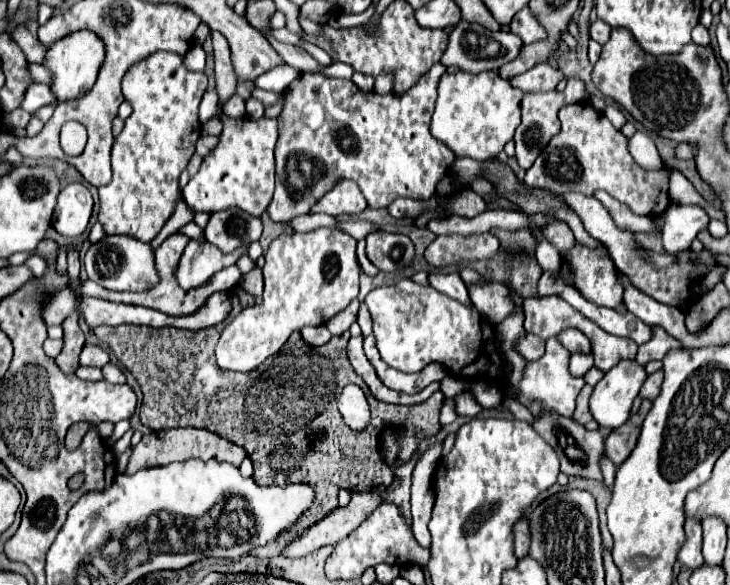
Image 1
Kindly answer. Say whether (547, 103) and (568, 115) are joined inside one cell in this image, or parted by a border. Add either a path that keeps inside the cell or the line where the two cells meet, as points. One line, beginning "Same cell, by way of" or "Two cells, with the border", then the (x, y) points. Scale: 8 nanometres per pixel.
Two cells, with the border (526, 171), (531, 166), (534, 166), (535, 160), (547, 147), (551, 138), (561, 130), (561, 123), (558, 117), (559, 110), (569, 104), (588, 101)

